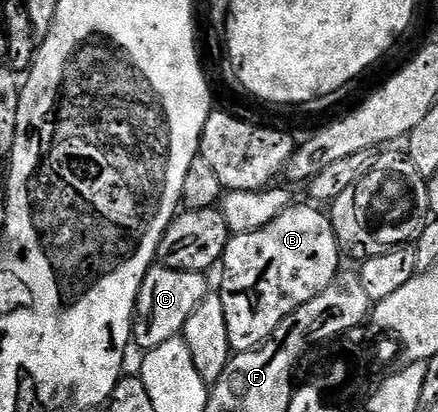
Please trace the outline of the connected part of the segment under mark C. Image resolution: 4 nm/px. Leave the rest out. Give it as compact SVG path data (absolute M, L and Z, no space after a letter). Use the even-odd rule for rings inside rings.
M154 265L145 275L141 292L137 294L137 309L133 316L132 342L141 349L158 347L163 341L178 338L187 325L187 317L195 313L211 287L200 271L180 271L170 267Z

